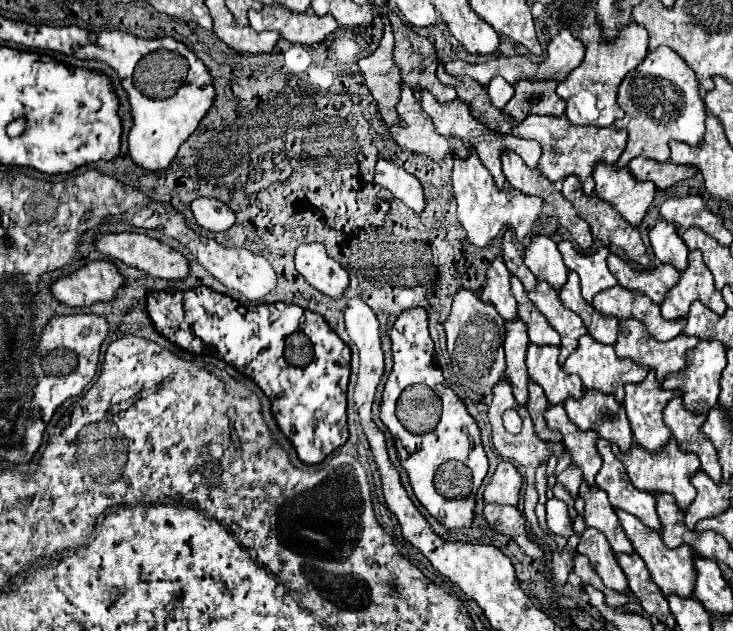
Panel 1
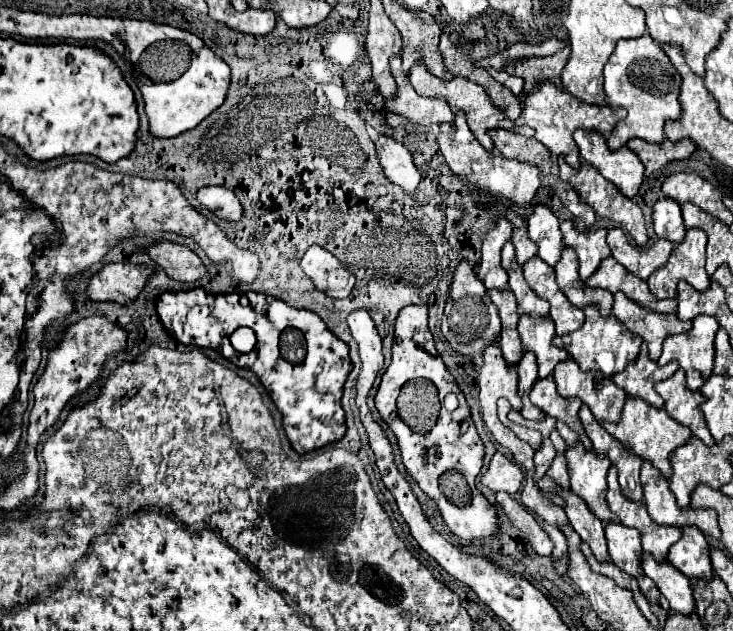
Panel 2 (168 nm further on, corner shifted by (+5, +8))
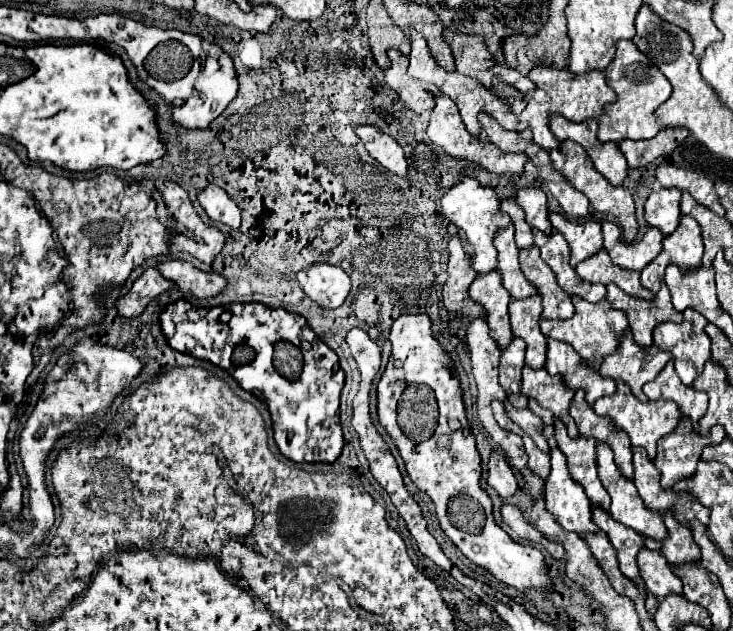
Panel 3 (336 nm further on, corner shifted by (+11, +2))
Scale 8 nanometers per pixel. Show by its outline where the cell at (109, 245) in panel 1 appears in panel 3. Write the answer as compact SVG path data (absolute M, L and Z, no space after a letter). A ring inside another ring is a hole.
M167 260L157 266L157 270L173 280L179 290L193 292L195 298L213 298L227 288L227 278L221 274L207 274L197 270L193 264L183 260Z

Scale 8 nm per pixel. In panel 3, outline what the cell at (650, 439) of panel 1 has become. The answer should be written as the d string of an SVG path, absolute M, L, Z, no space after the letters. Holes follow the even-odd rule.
M629 330L623 332L619 342L621 344L617 346L617 350L603 358L601 372L603 376L609 376L613 380L627 382L633 396L645 402L647 396L643 394L643 384L653 380L655 374L661 372L661 368L673 356L669 356L669 352L665 350L659 350L655 344L649 348L639 346Z

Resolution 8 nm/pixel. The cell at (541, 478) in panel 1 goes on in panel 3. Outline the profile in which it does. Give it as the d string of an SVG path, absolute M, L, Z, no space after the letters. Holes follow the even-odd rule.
M505 400L505 408L507 408L511 420L513 420L515 424L519 424L519 428L521 428L527 436L531 436L531 438L535 440L535 444L537 444L543 452L549 452L549 444L547 444L547 440L543 438L543 422L541 422L541 418L535 416L535 414L533 414L531 410L527 410L527 408L517 410L509 400Z

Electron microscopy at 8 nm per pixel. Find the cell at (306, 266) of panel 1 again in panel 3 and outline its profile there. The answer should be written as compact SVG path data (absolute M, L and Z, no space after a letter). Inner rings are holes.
M315 264L309 270L299 272L297 280L315 304L329 310L339 308L351 290L351 278L347 272L331 264Z

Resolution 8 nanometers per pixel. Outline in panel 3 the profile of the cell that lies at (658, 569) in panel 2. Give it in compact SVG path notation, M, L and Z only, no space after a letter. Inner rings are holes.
M643 548L637 554L637 564L645 588L651 590L659 600L665 598L669 592L681 592L681 580L673 574L669 562L661 552Z

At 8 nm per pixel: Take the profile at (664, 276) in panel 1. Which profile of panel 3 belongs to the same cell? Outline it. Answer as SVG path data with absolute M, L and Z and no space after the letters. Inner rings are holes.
M601 222L603 226L603 236L605 236L605 250L609 252L611 260L629 270L641 270L649 260L653 260L661 252L661 240L663 232L659 228L649 228L643 238L625 242L621 238L621 230L613 222Z

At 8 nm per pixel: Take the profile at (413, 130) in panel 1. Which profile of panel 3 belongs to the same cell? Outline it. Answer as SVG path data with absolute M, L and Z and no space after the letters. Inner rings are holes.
M391 48L389 52L391 66L385 70L387 84L401 96L401 100L417 114L423 110L431 110L435 104L435 96L439 94L439 88L435 84L415 80L407 74L409 68L409 56L401 54L397 48Z

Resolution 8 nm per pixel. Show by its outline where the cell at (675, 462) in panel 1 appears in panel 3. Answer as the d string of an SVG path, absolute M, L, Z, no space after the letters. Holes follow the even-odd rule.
M617 382L617 392L611 394L611 396L603 396L599 398L595 404L593 404L593 410L599 414L599 416L609 416L613 418L613 424L619 428L619 430L625 430L629 434L629 440L633 446L639 446L639 448L645 448L649 458L653 460L655 456L655 448L657 448L657 440L663 438L665 434L673 432L677 420L679 420L679 408L675 402L671 400L649 400L649 402L639 402L629 386L625 382Z

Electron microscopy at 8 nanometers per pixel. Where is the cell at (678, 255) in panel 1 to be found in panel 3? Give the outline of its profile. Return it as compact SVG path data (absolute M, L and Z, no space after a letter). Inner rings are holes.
M659 188L657 192L651 192L645 202L645 220L649 226L661 228L663 234L669 234L679 224L679 202L681 202L681 190L677 188Z

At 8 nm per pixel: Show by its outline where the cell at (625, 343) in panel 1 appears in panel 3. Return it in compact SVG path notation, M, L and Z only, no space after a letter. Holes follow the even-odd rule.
M615 284L607 286L607 300L623 310L629 318L629 330L633 338L641 346L653 344L653 328L661 322L681 322L681 312L677 312L671 304L671 294L665 284L661 284L655 300L641 300L625 294Z

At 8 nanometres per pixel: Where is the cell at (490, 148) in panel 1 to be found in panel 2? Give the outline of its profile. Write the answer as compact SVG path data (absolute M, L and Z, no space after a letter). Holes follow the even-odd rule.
M419 62L419 64L415 64L415 66L409 70L409 80L411 80L411 86L413 86L421 96L427 96L427 98L443 98L453 110L465 112L465 118L467 118L467 124L469 124L471 132L475 134L475 138L479 140L479 144L481 144L487 152L493 150L493 142L491 142L491 138L489 138L489 134L487 134L487 132L493 130L493 128L505 128L505 130L523 134L523 136L527 136L527 138L533 136L533 130L531 130L529 126L515 126L515 124L509 122L507 118L503 118L505 114L503 114L501 110L495 110L495 106L491 106L491 100L487 98L485 90L483 90L479 84L469 82L467 78L439 80L439 78L431 76L431 74L425 70L423 62Z

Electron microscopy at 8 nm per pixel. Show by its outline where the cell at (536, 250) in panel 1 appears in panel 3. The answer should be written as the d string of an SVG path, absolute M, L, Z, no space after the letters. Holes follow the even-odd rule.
M521 188L515 194L515 200L521 204L521 208L527 214L527 224L533 228L543 230L545 234L553 232L553 226L549 222L549 210L547 210L547 196L541 188Z

